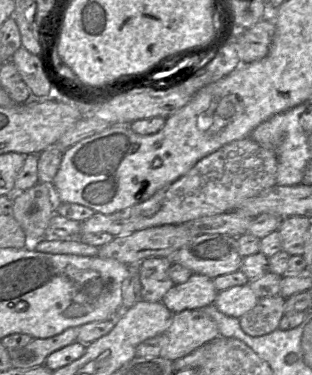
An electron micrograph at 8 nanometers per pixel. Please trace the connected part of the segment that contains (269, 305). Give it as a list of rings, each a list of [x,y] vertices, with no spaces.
[[[281,295],[260,298],[256,306],[241,316],[239,322],[245,333],[253,337],[269,334],[279,328],[284,315],[286,298]]]

